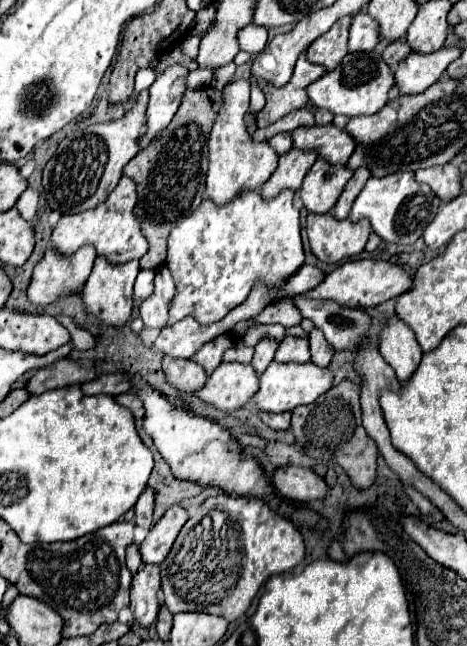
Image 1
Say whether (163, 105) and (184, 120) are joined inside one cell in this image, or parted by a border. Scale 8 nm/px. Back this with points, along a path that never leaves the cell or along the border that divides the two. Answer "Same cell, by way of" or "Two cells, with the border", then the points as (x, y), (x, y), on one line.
Two cells, with the border (141, 149), (149, 147), (155, 139), (159, 138), (162, 130), (170, 124), (188, 88)

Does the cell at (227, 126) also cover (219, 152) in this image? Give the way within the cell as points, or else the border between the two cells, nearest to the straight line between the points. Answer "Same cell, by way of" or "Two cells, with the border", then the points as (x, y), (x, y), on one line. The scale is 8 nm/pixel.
Same cell, by way of (232, 143)

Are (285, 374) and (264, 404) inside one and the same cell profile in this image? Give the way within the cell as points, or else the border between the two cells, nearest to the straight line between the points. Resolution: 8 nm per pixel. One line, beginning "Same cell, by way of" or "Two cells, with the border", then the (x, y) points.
Same cell, by way of (279, 391)

